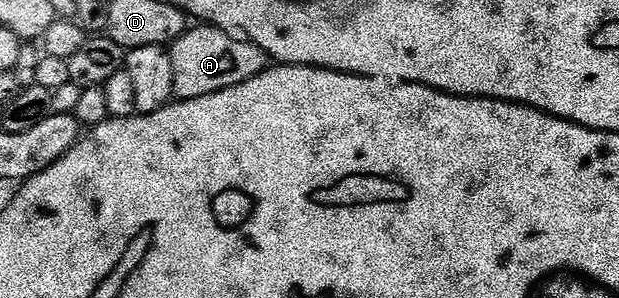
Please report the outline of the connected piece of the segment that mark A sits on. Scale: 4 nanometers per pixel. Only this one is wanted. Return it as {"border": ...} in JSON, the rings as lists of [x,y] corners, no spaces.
{"border":[[[196,24],[185,30],[183,36],[172,43],[170,53],[174,64],[174,95],[180,100],[210,96],[222,88],[242,84],[265,73],[270,66],[270,59],[262,52],[262,48],[207,24]]]}

